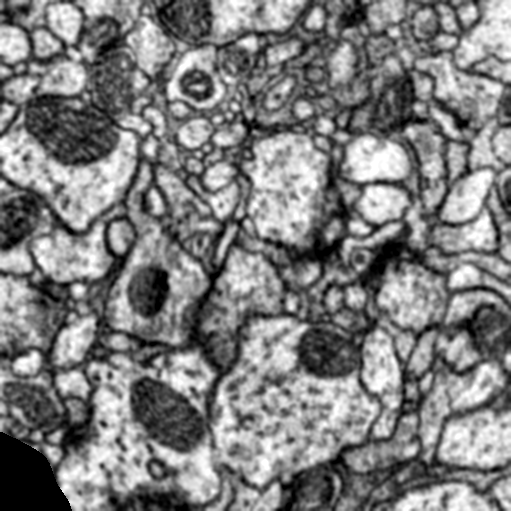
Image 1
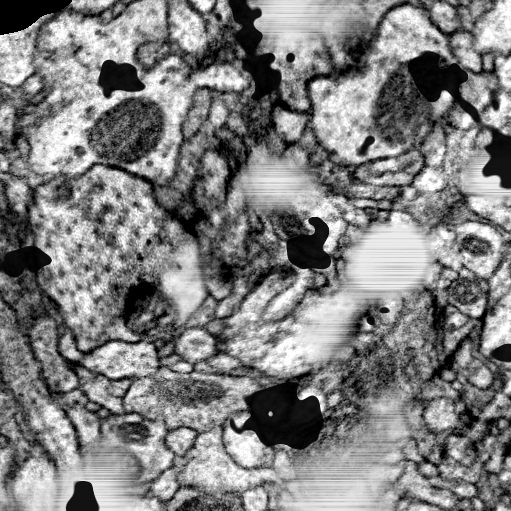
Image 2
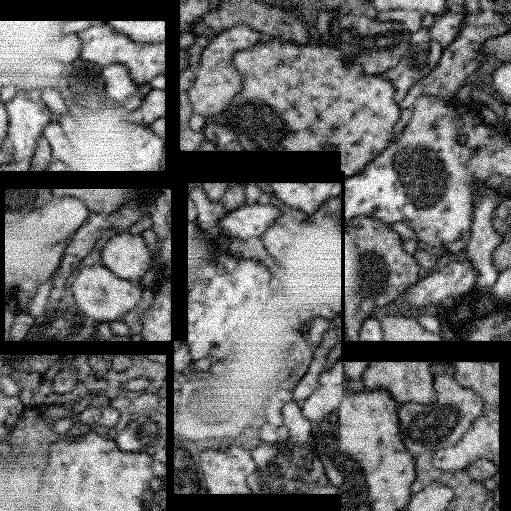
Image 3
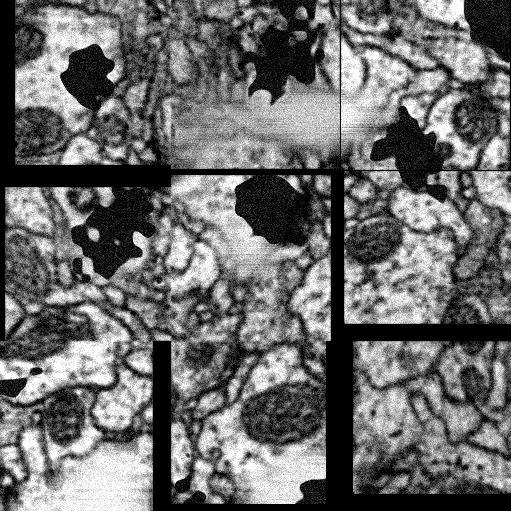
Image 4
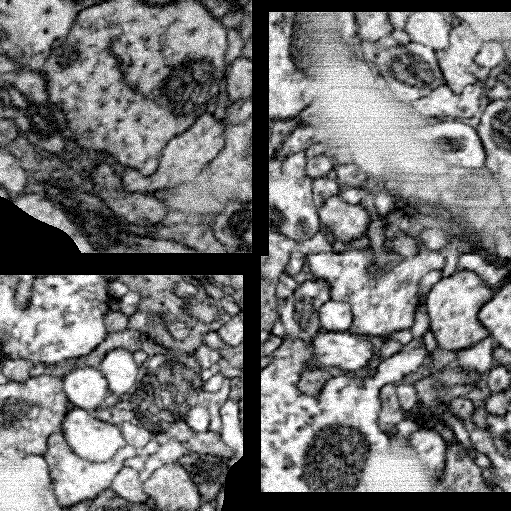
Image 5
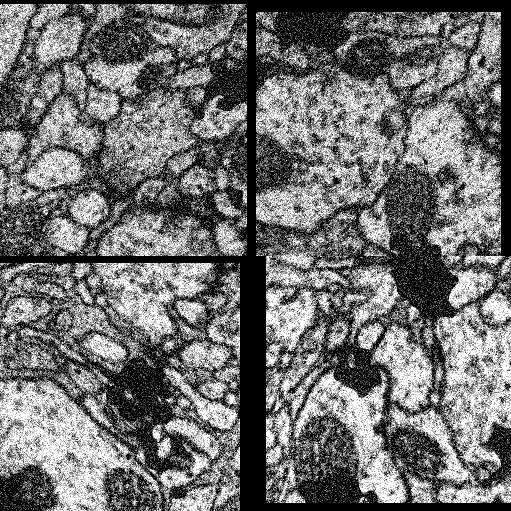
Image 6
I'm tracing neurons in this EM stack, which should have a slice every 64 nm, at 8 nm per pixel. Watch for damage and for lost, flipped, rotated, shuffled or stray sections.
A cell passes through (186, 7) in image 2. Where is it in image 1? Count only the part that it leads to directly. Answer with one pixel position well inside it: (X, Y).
(70, 342)

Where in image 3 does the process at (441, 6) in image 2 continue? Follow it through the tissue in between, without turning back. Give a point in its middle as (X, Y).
(424, 507)

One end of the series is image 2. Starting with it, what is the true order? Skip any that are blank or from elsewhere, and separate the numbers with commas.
2, 5, 6, 4, 1, 3

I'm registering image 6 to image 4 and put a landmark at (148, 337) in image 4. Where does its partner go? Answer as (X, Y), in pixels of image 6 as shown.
(328, 355)

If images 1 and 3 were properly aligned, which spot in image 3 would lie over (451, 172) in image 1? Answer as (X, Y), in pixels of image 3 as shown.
(56, 248)

